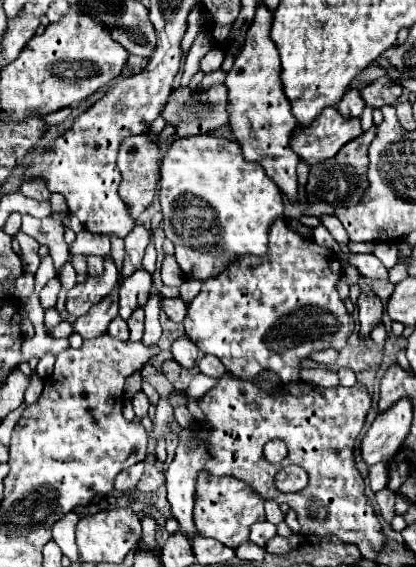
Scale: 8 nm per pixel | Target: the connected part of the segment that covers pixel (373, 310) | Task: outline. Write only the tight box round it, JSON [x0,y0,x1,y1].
[357,293,383,341]

